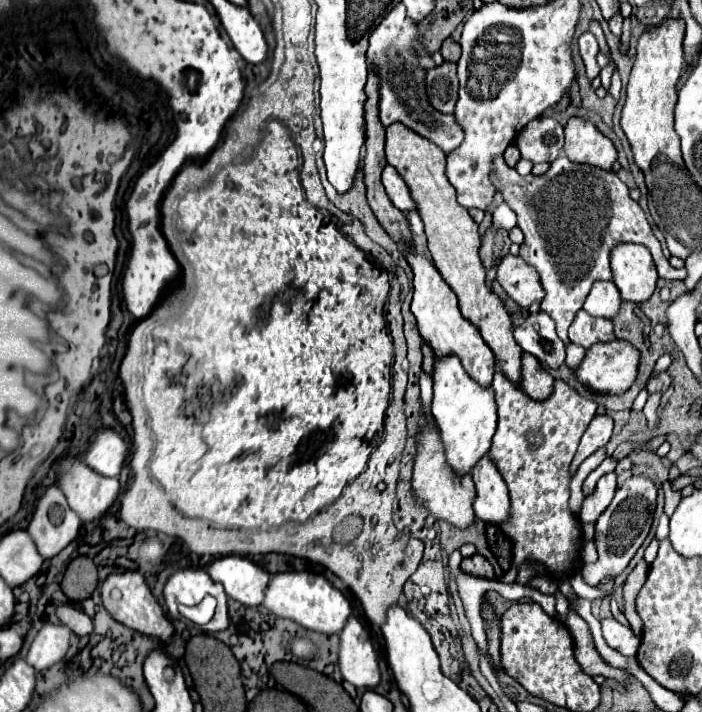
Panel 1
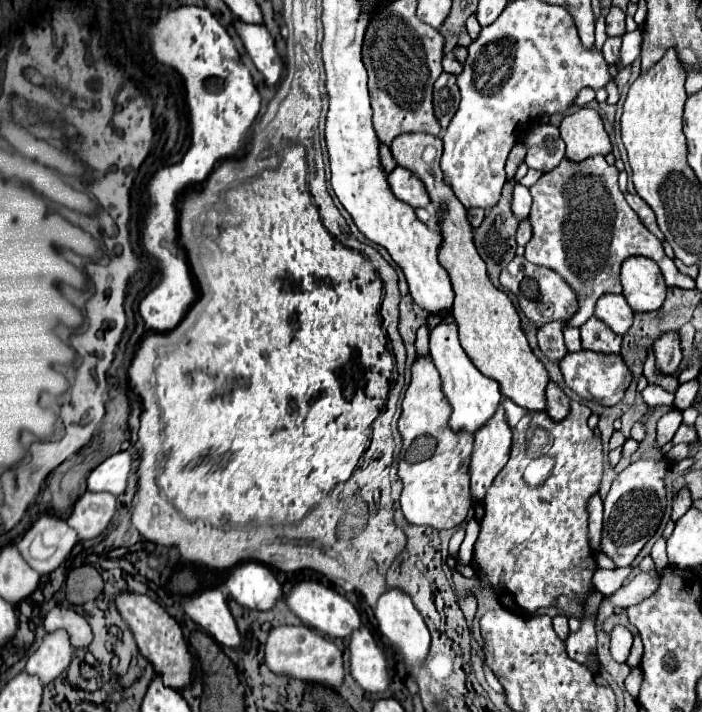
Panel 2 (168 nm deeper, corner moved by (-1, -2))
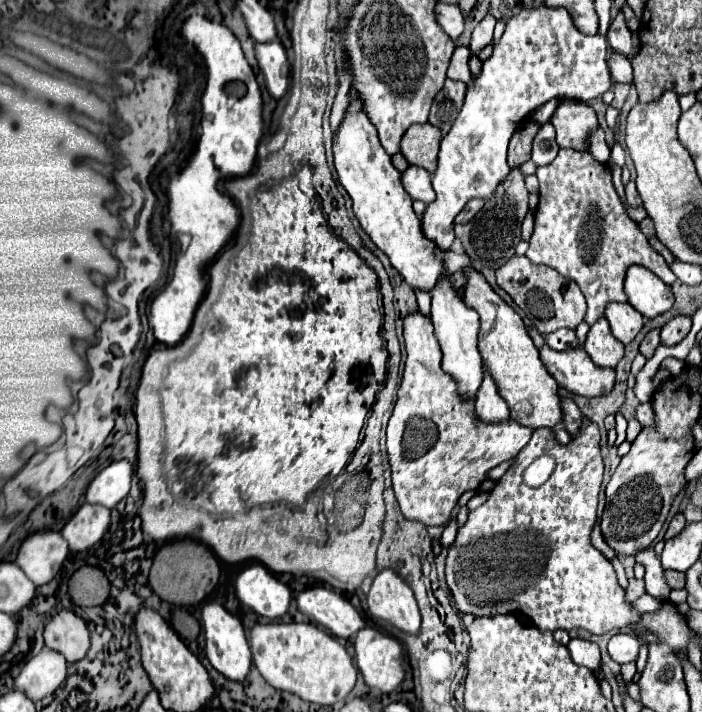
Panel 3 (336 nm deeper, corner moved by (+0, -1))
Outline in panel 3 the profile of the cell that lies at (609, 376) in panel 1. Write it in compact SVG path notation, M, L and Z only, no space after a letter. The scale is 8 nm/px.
M544 346L540 358L556 382L578 396L596 398L614 390L616 370L596 366L582 348L558 352Z

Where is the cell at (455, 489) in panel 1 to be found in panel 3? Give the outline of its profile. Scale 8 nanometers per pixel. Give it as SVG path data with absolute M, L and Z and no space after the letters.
M419 311L404 320L404 342L408 358L396 408L388 422L386 440L392 468L392 486L404 518L422 522L426 526L446 526L452 520L452 512L458 506L460 496L478 488L490 468L512 460L528 444L532 428L524 428L514 420L504 424L484 424L482 420L476 420L474 404L460 404L460 400L456 400L456 388L452 388L452 380L440 372L440 348L436 344L436 336L432 336L432 322Z

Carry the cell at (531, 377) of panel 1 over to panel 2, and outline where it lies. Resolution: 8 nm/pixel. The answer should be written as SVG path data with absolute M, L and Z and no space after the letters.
M551 381L547 385L547 415L553 421L563 421L569 415L569 403L571 399Z

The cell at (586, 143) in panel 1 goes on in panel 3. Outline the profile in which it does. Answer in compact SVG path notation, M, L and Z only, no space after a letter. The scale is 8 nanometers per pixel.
M562 100L550 122L556 128L558 146L578 152L588 150L588 138L598 128L596 112L578 100Z

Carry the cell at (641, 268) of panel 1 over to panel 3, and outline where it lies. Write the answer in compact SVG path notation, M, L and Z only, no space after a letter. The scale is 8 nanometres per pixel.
M630 266L624 284L628 302L646 318L656 318L672 308L674 296L652 270L644 266Z

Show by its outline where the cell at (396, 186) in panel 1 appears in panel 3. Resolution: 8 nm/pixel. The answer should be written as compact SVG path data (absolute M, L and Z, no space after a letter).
M408 166L402 172L402 186L412 196L412 200L420 200L424 204L430 204L436 196L430 184L430 174L420 166Z

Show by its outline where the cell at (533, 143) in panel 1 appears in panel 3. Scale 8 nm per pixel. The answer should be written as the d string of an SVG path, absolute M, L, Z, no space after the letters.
M546 122L540 132L534 138L534 148L532 148L532 160L536 166L546 166L548 162L554 160L558 154L558 144L556 144L556 132L550 122Z

